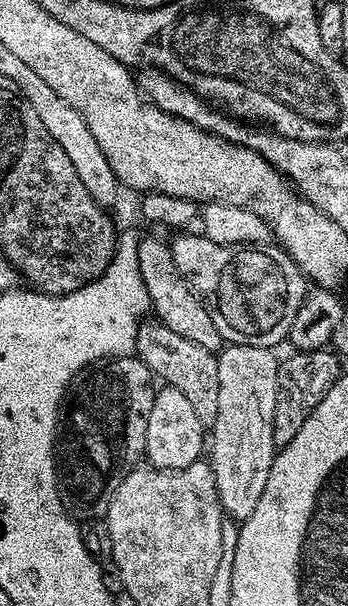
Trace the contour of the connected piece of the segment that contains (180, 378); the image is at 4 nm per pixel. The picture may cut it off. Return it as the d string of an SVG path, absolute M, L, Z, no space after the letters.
M158 322L140 323L137 341L137 355L149 366L156 377L163 379L162 383L168 388L181 390L185 398L189 398L197 418L201 418L204 429L210 430L217 422L217 393L221 387L217 379L216 353L205 350L205 346L197 346L197 342L189 342L189 338L181 338L181 334L173 334L164 324Z

